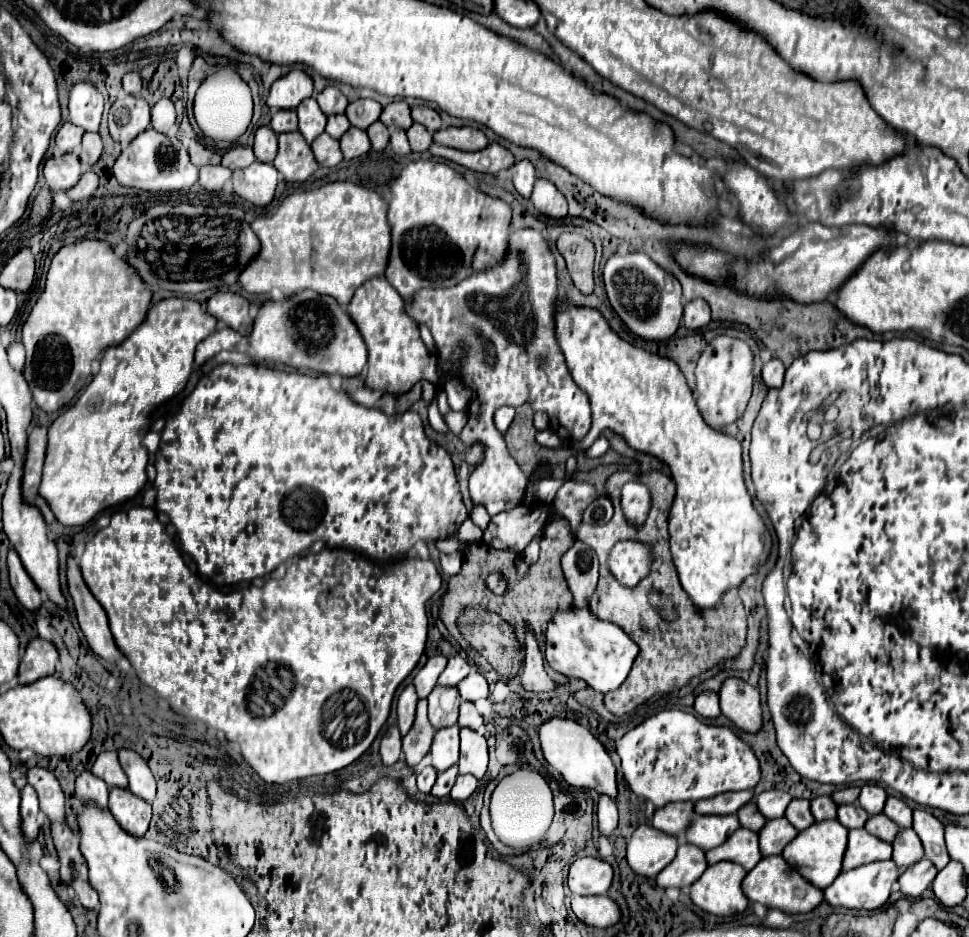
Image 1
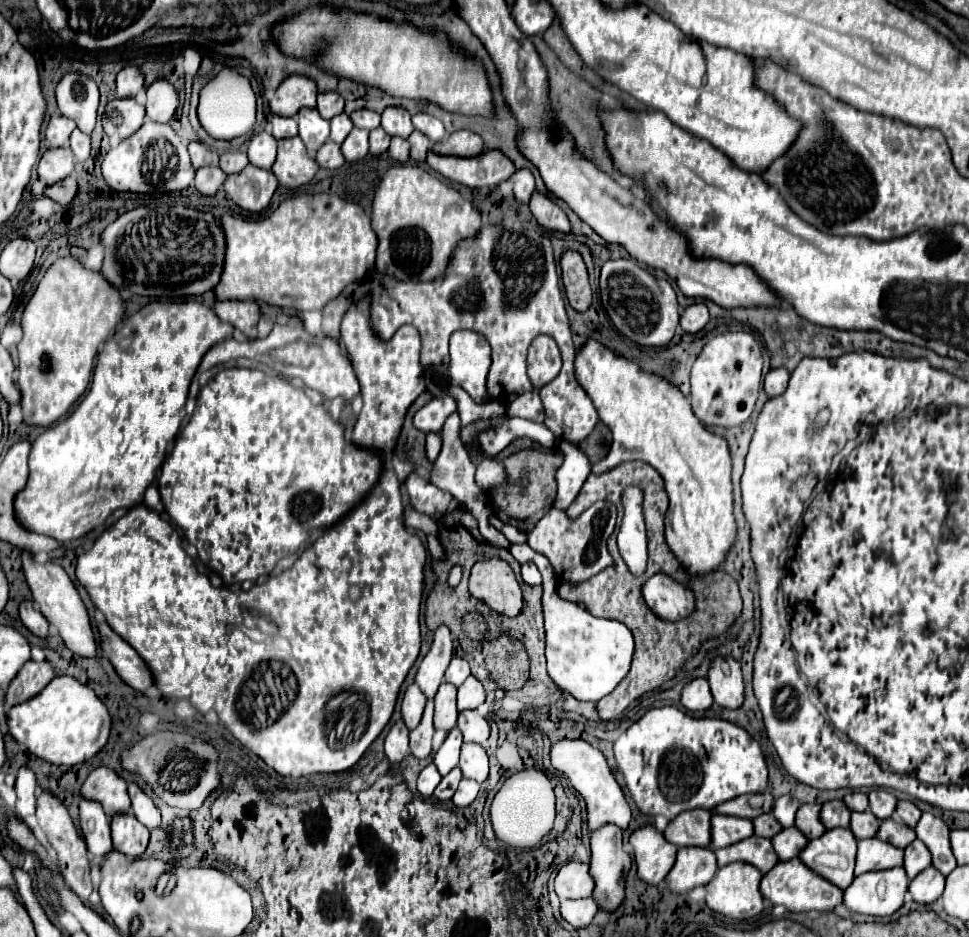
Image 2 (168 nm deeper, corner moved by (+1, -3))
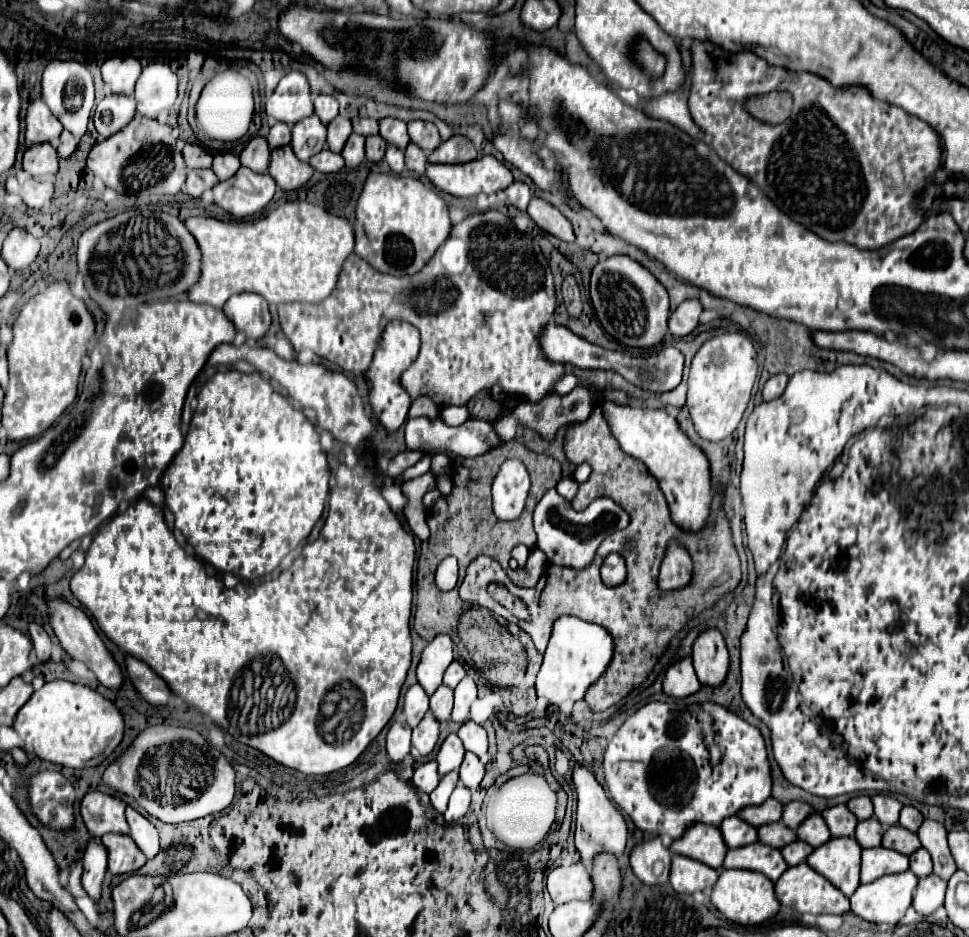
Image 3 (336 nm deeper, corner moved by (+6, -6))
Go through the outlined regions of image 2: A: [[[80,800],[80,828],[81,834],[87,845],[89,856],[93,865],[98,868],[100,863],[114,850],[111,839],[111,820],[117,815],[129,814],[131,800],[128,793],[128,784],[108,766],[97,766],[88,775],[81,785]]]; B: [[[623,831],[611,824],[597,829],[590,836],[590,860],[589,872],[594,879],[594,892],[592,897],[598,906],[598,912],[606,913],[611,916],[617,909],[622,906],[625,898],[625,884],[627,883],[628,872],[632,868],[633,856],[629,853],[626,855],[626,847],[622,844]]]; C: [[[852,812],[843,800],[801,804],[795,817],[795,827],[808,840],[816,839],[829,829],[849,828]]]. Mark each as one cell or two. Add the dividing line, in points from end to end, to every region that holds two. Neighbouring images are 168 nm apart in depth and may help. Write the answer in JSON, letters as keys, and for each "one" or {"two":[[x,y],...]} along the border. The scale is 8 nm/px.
{"A":{"two":[[81,798],[95,801],[110,820]]},"B":"one","C":{"two":[[822,804],[820,818],[827,829]]}}

